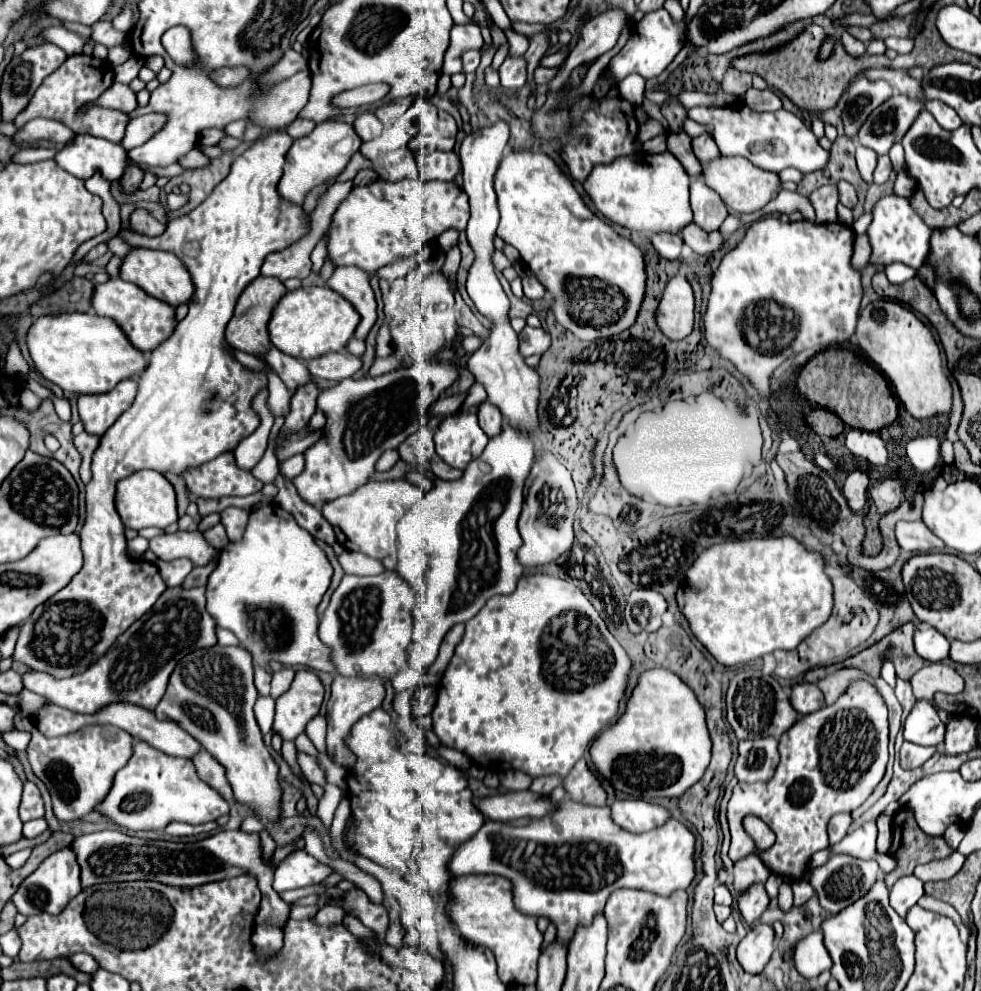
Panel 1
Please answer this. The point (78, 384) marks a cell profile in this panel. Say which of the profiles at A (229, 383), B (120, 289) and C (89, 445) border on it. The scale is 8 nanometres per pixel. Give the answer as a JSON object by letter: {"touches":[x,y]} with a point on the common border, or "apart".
{"A":{"touches":[145,368]},"B":{"touches":[122,330]},"C":"apart"}

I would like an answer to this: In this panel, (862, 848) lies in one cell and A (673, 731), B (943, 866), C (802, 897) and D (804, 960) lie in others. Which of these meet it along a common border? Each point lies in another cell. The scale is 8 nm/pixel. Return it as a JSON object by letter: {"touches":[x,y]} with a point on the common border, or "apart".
{"A":"apart","B":"apart","C":"apart","D":"apart"}

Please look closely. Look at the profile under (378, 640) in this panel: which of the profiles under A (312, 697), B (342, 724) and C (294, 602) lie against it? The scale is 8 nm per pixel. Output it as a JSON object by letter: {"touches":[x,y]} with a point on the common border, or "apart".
{"A":"apart","B":{"touches":[360,675]},"C":{"touches":[326,645]}}

